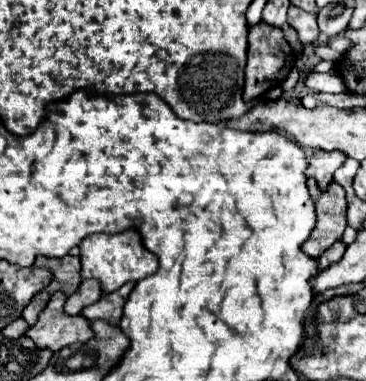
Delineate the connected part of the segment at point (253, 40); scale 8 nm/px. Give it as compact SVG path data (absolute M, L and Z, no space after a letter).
M258 22L256 26L250 26L248 36L248 64L246 64L246 82L244 82L244 102L252 102L272 90L274 86L280 86L284 78L294 68L292 48L284 38L284 32L266 24Z

